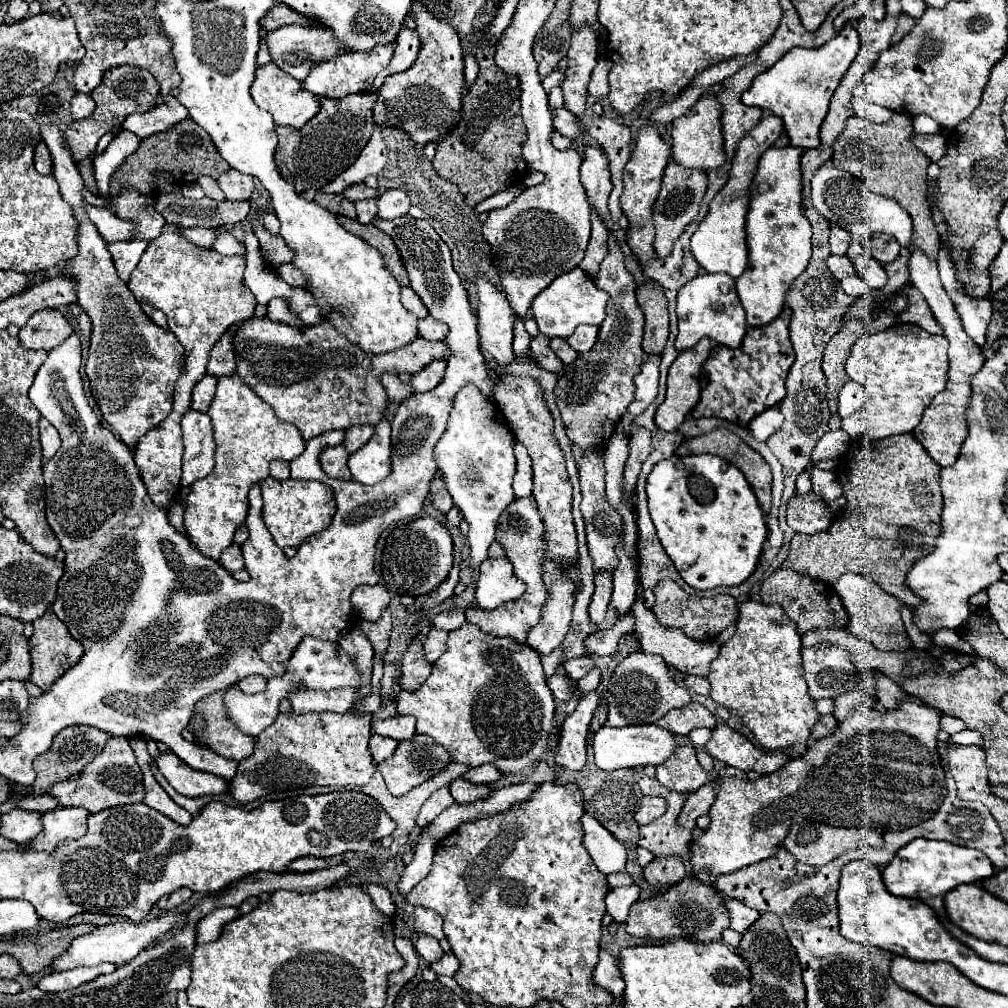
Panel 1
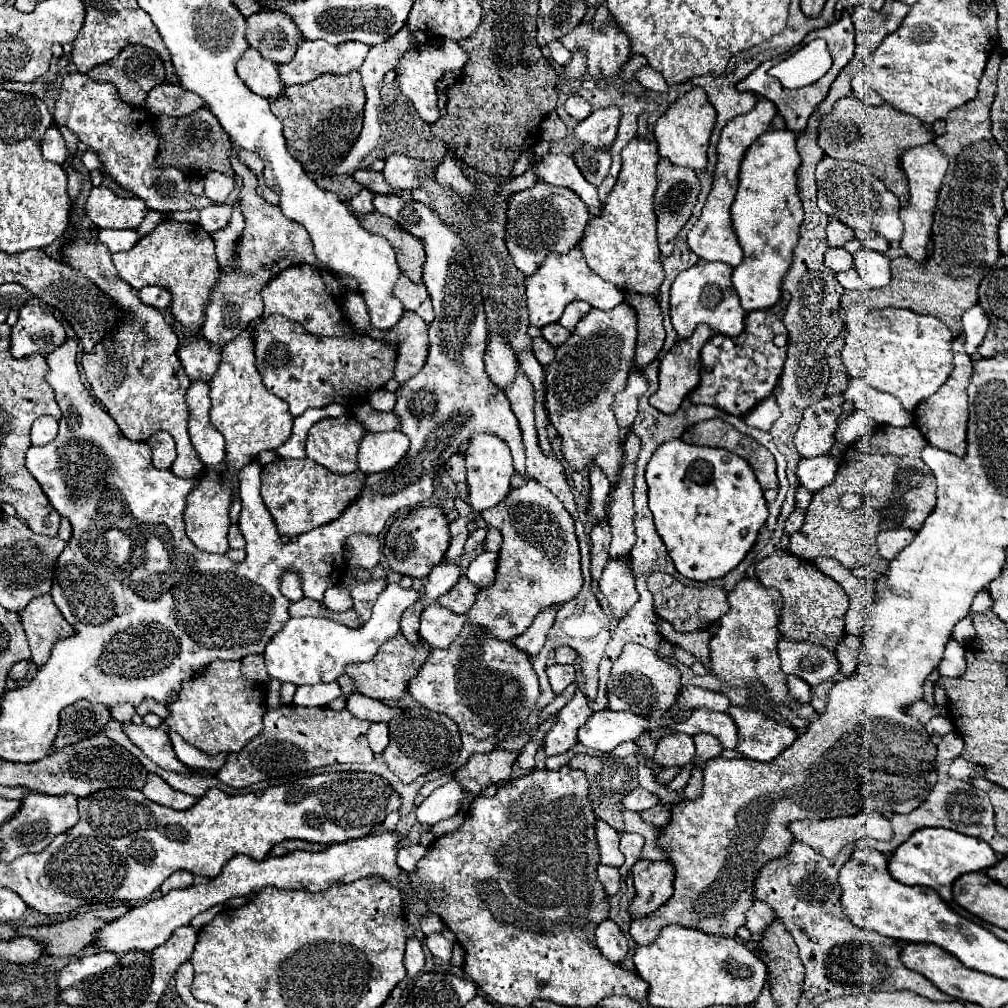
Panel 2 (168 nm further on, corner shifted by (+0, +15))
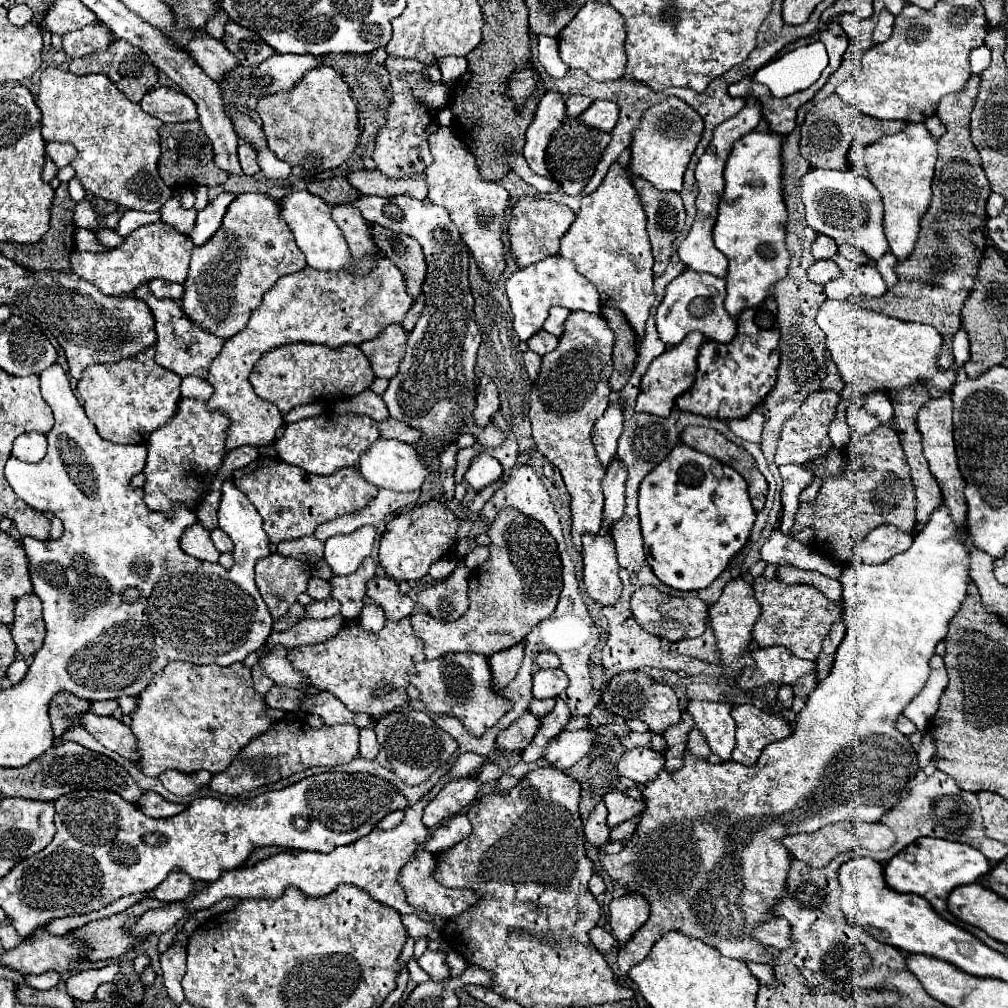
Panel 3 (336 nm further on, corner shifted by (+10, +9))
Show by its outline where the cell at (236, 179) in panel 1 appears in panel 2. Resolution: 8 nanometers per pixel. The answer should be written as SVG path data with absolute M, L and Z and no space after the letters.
M238 150L238 158L242 158L242 162L258 176L260 172L262 172L262 168L264 168L264 164L262 164L262 160L256 156L256 154L252 154L252 152L246 152L246 150Z

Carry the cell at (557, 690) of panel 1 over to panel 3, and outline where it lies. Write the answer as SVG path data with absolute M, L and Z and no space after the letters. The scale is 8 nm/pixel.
M538 670L532 678L534 698L558 698L568 688L568 676L562 670Z

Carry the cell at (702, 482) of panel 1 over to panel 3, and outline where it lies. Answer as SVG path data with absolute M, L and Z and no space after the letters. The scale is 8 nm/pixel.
M678 444L664 462L660 462L640 484L640 492L638 492L638 510L640 510L640 530L642 530L642 538L644 538L644 548L646 548L646 554L650 556L650 566L654 570L654 574L660 578L660 582L664 582L666 586L674 588L674 590L682 590L682 592L688 592L688 590L702 590L706 586L710 586L728 566L730 558L748 542L748 536L750 536L750 530L754 526L754 520L756 520L756 512L750 504L750 498L748 498L748 488L746 488L746 480L730 466L726 464L720 464L716 462L712 456L704 454L704 452L696 452L694 448L690 446L684 446L684 444Z

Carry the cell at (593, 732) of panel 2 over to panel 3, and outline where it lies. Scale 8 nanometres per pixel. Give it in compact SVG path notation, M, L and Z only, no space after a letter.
M582 728L576 732L564 730L556 738L552 738L552 742L548 742L542 758L552 768L566 770L594 748L594 738L596 734L590 728Z

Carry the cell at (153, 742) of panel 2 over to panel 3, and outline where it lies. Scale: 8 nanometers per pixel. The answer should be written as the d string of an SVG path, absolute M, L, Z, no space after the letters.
M92 710L84 712L80 718L80 724L106 748L118 752L120 756L128 760L136 760L136 738L132 730L116 720L114 716L98 716Z

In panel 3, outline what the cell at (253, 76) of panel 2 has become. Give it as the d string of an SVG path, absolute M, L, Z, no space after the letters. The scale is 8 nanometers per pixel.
M204 28L196 30L196 38L192 38L192 42L188 42L186 52L216 82L220 82L224 78L224 74L230 72L232 68L236 68L236 64L238 64L236 56L226 50L222 40L214 40L212 36L206 34Z

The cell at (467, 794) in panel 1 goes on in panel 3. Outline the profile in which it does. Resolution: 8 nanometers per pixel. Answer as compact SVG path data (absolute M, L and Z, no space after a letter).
M526 710L518 720L514 720L506 730L500 730L498 738L496 738L496 746L502 752L516 752L516 750L524 750L536 730L540 726L540 718L534 716L530 710Z

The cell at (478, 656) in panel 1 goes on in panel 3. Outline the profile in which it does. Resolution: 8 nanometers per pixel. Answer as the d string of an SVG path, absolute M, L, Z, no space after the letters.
M444 654L436 660L420 662L416 670L418 674L410 678L410 684L422 692L420 700L426 704L426 708L430 712L460 718L472 736L484 734L484 730L494 726L512 706L490 688L488 658L480 654Z

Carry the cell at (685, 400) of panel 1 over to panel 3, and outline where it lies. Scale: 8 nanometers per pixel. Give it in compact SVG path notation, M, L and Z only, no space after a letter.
M692 332L680 344L668 348L664 354L652 360L640 384L640 394L636 398L636 412L648 412L660 418L668 418L670 410L676 404L676 398L684 394L684 390L688 390L696 380L696 356L698 356L702 342L704 342L704 334Z

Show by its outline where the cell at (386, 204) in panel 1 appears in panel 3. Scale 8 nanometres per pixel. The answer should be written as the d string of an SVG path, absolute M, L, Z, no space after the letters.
M388 56L384 62L388 74L390 74L390 88L392 88L392 102L386 110L386 122L380 128L372 152L372 160L376 162L376 168L384 172L390 178L400 178L406 174L424 172L432 164L432 154L428 146L428 136L438 130L438 110L428 106L424 100L416 98L412 94L412 86L402 80L404 74L418 72L424 78L428 78L426 64L418 60L406 60L406 58L392 58Z

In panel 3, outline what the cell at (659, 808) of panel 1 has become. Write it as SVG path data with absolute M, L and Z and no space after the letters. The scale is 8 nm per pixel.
M608 792L604 796L604 804L608 808L608 826L616 826L622 824L630 818L636 818L642 810L644 810L644 802L642 800L634 800L630 796L626 796L624 792Z

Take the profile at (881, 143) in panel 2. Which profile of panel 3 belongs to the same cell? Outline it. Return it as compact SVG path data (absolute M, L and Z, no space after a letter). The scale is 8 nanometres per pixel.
M832 94L808 110L804 124L800 126L800 132L802 132L800 154L808 160L808 164L812 168L844 170L850 166L848 150L852 144L872 144L882 136L904 130L904 126L906 126L906 122L900 122L900 120L878 120L878 118L866 116L866 114L858 112L854 106L842 102L838 94Z

